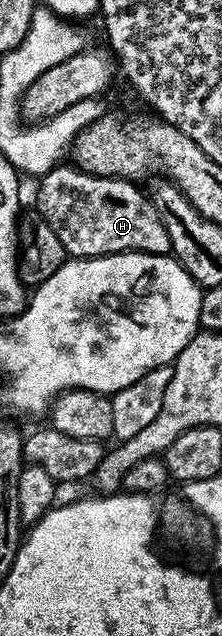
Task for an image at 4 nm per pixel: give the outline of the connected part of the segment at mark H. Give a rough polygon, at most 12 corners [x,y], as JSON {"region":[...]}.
{"region":[[56,166],[36,211],[74,258],[170,252],[137,183]]}

